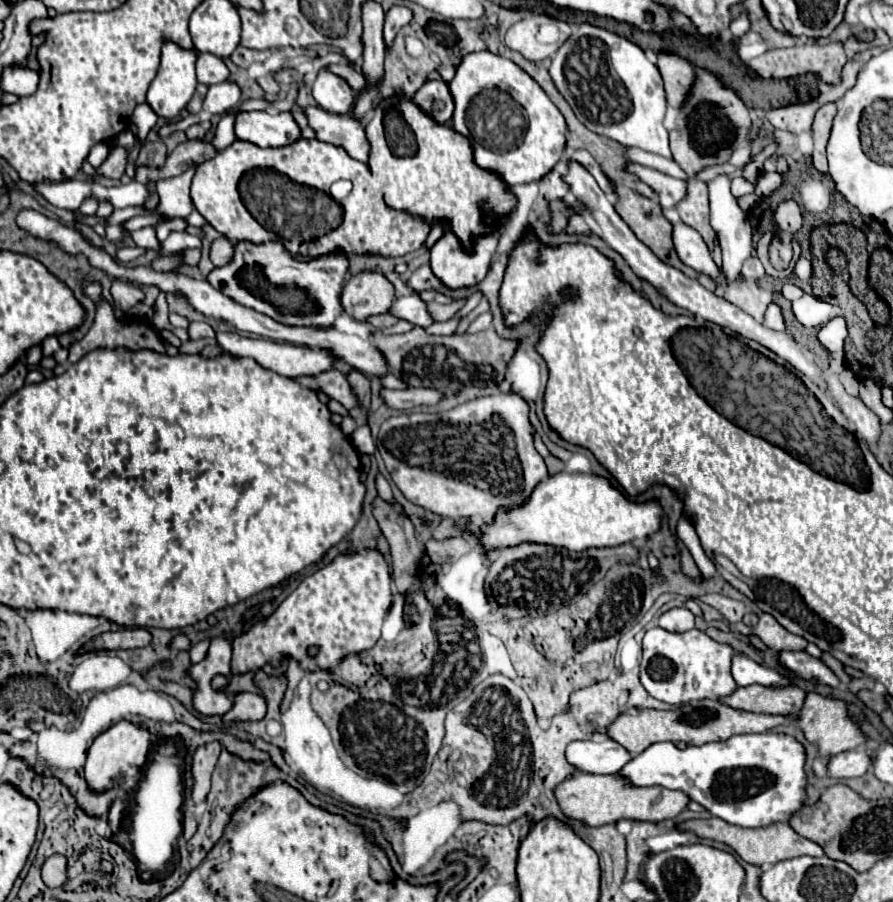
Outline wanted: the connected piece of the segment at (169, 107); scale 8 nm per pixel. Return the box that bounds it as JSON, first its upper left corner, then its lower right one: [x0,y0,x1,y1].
[147,43,197,119]

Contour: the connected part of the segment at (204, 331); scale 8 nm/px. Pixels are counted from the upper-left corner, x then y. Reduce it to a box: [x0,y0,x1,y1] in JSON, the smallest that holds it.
[187,323,215,339]

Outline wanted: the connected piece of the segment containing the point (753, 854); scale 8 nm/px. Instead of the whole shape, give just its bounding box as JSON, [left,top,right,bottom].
[677,817,823,865]

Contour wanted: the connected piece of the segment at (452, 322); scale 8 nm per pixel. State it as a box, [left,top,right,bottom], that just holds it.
[425,319,459,335]

